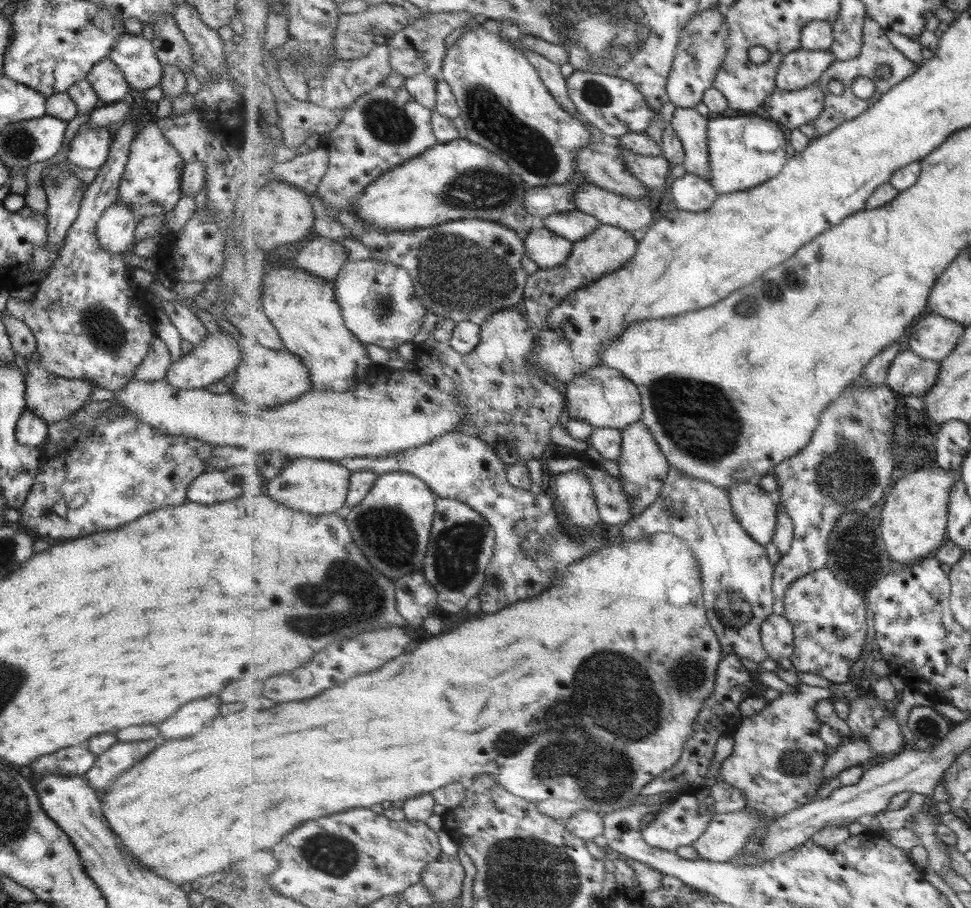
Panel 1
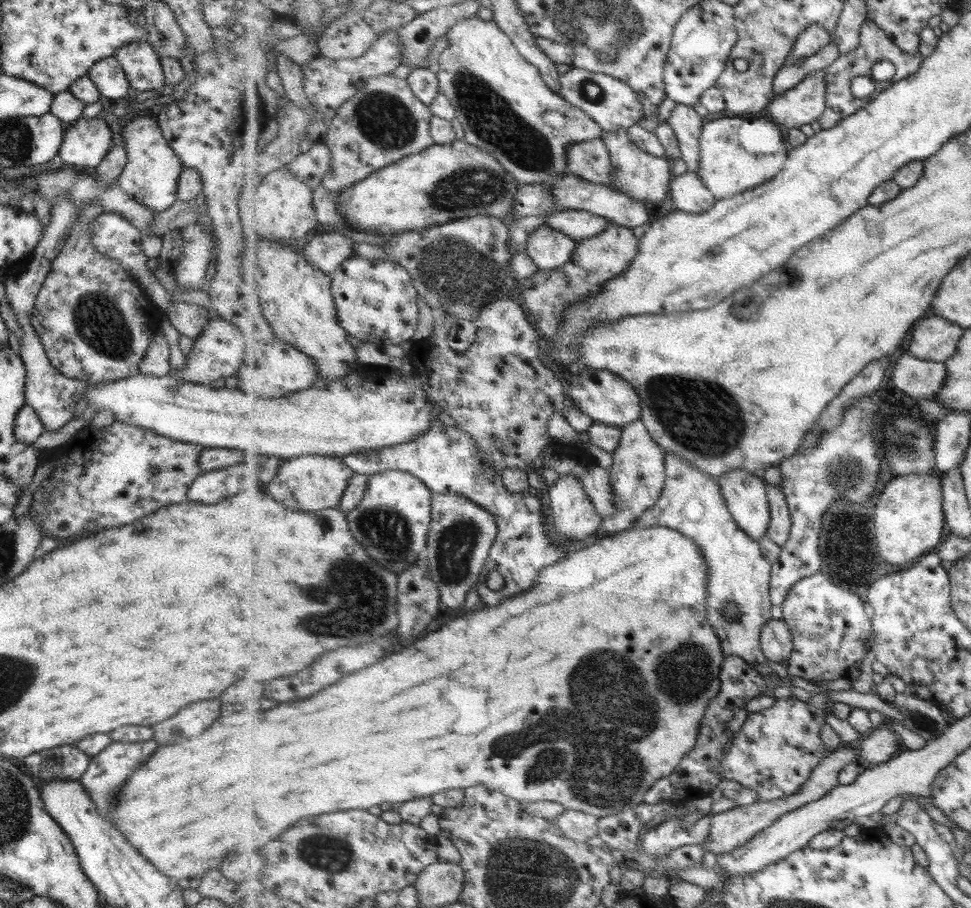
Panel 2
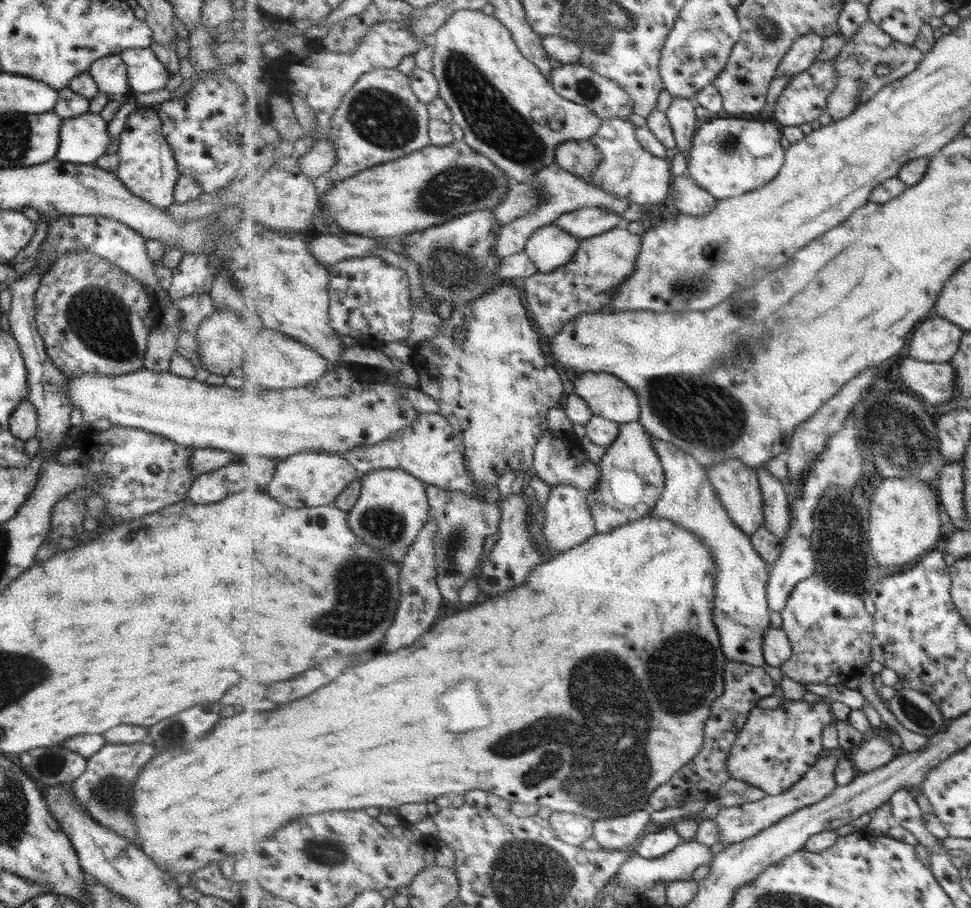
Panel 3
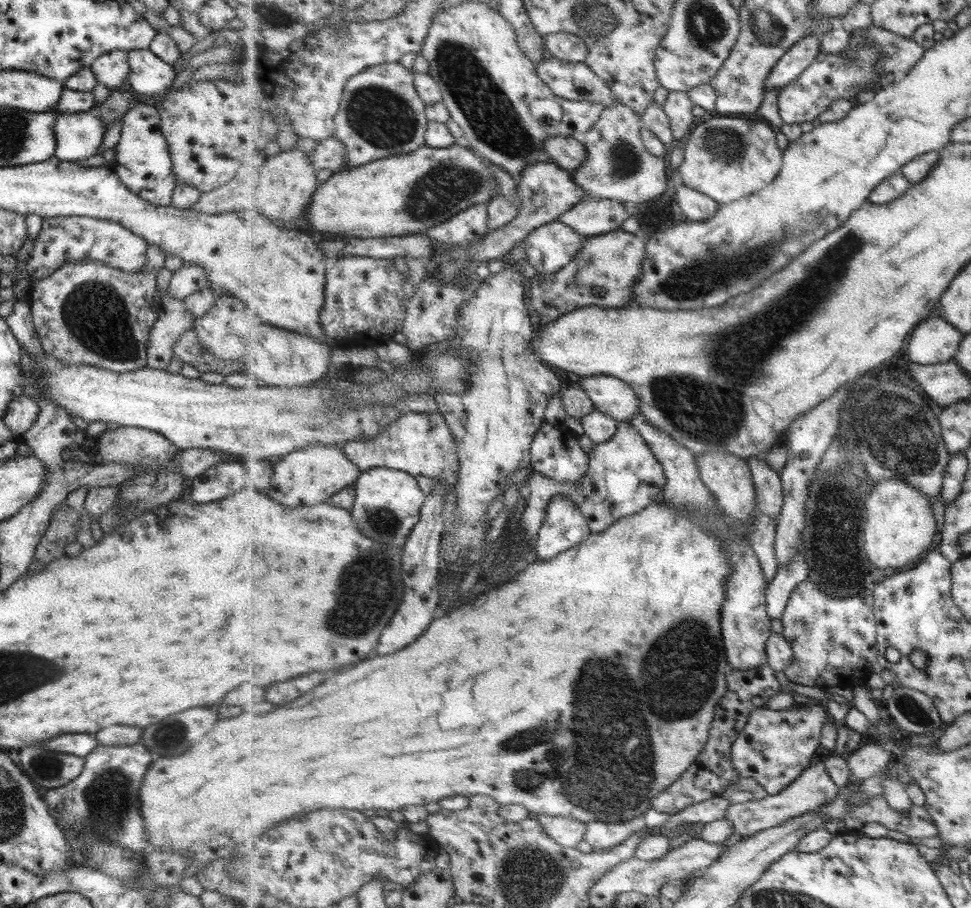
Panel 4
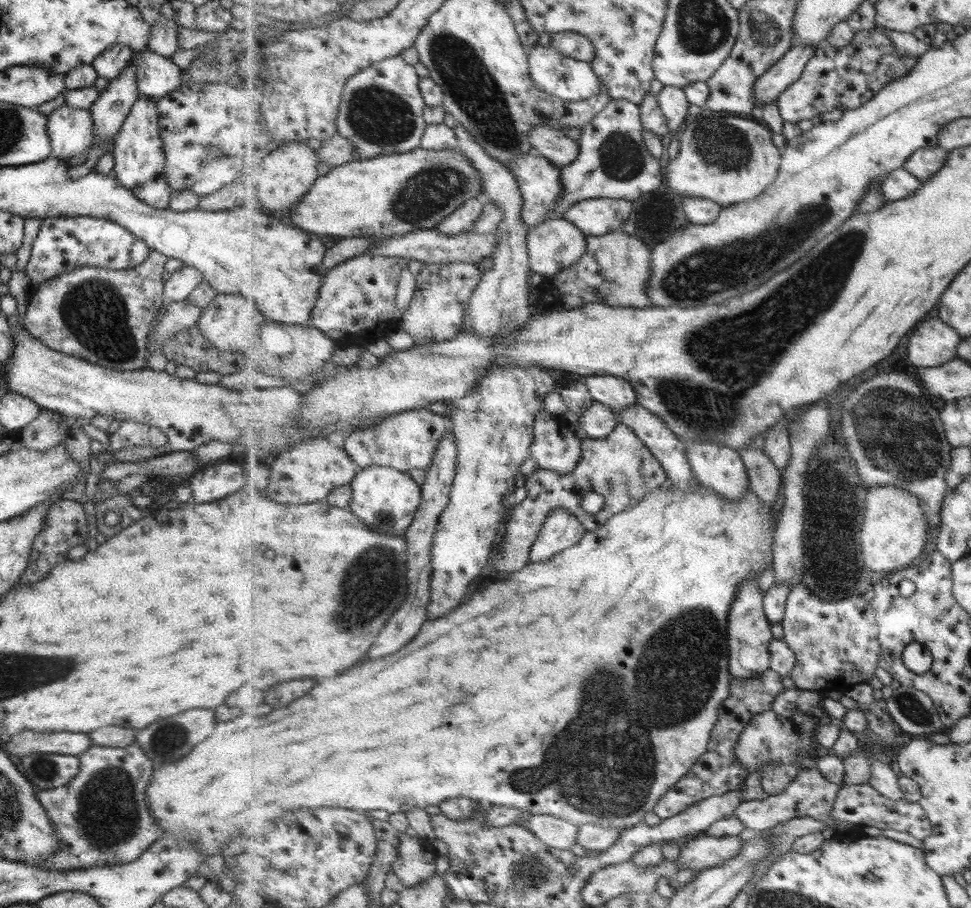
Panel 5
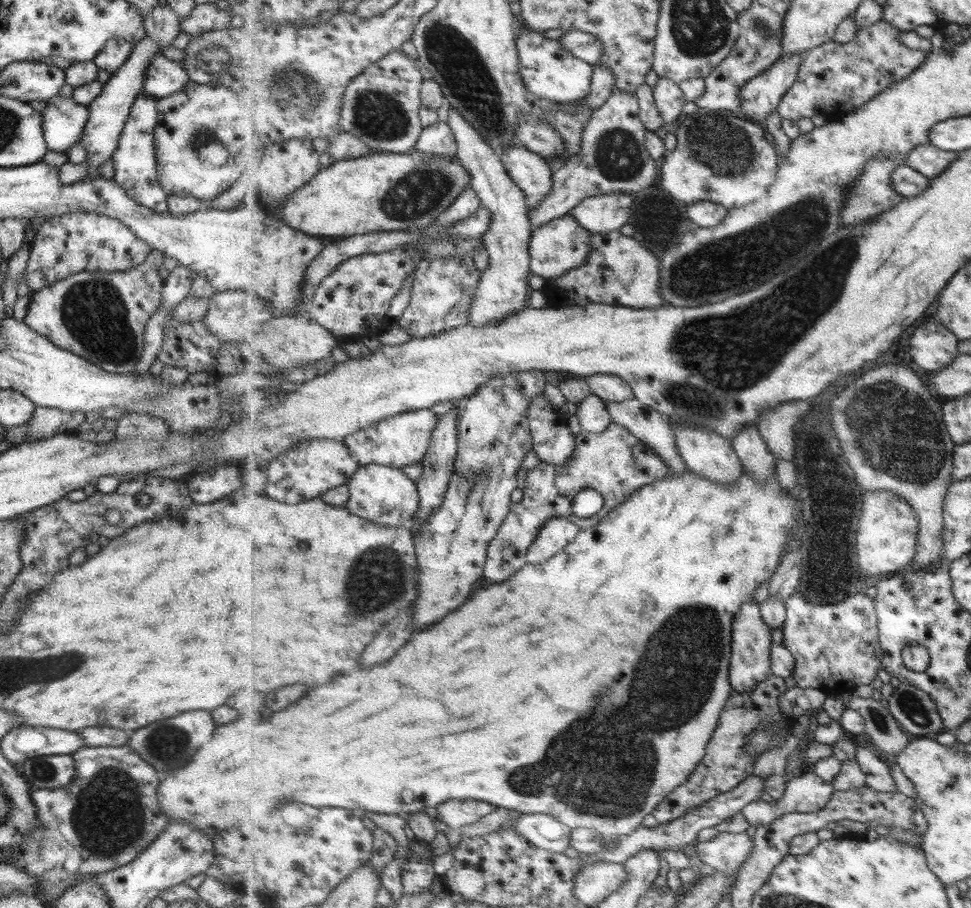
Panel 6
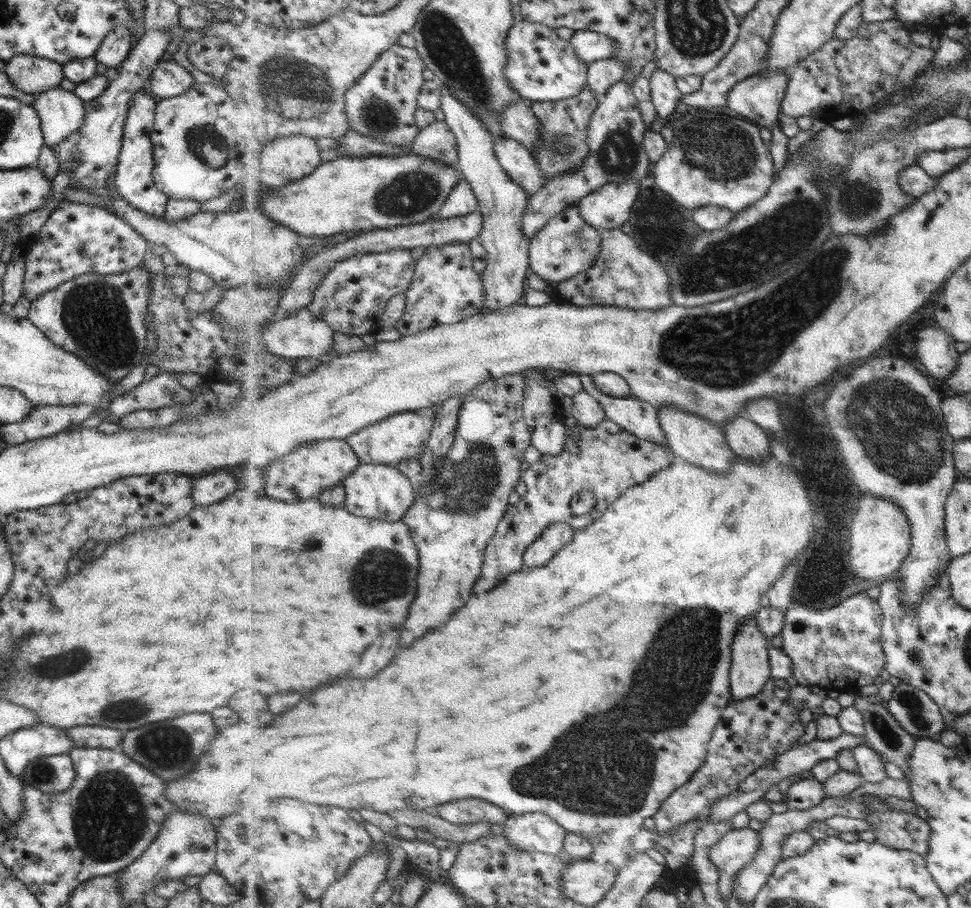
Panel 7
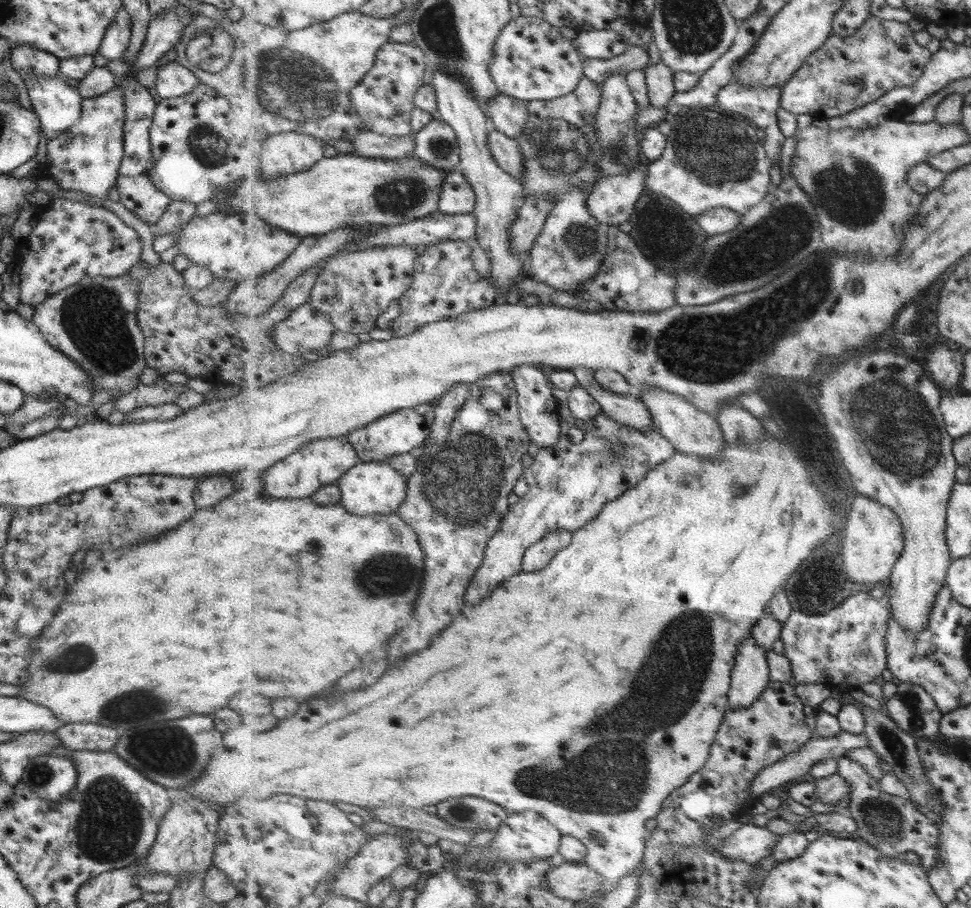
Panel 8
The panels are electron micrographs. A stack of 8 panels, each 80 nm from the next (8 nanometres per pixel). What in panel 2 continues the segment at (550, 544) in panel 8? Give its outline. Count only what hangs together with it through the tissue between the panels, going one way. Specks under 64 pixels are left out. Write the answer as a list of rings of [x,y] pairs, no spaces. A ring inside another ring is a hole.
[[[563,476],[550,486],[547,494],[553,530],[571,540],[585,540],[597,532],[601,517],[596,506],[585,493],[585,488],[575,476]]]

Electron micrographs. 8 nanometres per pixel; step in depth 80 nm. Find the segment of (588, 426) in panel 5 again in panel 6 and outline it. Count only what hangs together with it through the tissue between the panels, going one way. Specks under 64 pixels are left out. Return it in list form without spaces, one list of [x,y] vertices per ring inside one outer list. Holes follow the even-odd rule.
[[[593,394],[577,406],[576,416],[582,429],[597,434],[605,432],[612,423],[606,402]]]

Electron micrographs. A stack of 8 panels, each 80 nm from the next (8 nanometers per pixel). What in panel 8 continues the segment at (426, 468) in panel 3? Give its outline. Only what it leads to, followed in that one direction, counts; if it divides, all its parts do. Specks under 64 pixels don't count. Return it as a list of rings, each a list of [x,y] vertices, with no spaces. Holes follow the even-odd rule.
[[[435,403],[421,404],[415,408],[399,409],[387,416],[377,418],[370,425],[363,426],[347,435],[356,448],[361,462],[387,462],[393,455],[406,454],[423,448],[426,438],[432,432],[436,420]]]

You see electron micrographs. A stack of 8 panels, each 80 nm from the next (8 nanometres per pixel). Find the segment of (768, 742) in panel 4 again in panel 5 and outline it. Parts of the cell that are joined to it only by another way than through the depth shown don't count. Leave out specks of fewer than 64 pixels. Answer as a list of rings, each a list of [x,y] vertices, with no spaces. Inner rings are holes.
[[[773,709],[760,712],[752,718],[744,733],[741,734],[739,742],[736,744],[736,758],[745,767],[745,770],[759,772],[761,786],[769,795],[780,795],[785,789],[796,780],[800,774],[799,763],[802,757],[809,756],[809,748],[813,744],[811,736],[816,735],[819,725],[815,725],[813,716],[818,717],[818,713],[809,715],[796,714],[791,718],[777,714]],[[798,755],[800,760],[798,762]],[[768,762],[780,762],[778,765],[770,765]]]

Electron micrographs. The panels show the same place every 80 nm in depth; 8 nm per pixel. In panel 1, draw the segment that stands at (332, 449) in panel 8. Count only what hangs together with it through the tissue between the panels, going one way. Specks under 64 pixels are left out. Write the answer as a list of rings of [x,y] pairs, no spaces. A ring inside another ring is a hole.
[[[295,459],[291,460],[281,475],[265,484],[265,494],[289,509],[319,517],[325,514],[345,512],[346,500],[350,488],[353,471],[339,465],[337,462],[325,459]]]

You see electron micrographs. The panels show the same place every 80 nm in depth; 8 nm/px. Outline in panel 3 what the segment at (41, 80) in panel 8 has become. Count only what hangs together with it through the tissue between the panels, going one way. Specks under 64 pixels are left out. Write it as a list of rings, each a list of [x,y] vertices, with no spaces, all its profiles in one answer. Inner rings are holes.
[[[89,112],[61,120],[55,157],[67,164],[95,165],[111,141],[107,125],[98,114]]]

